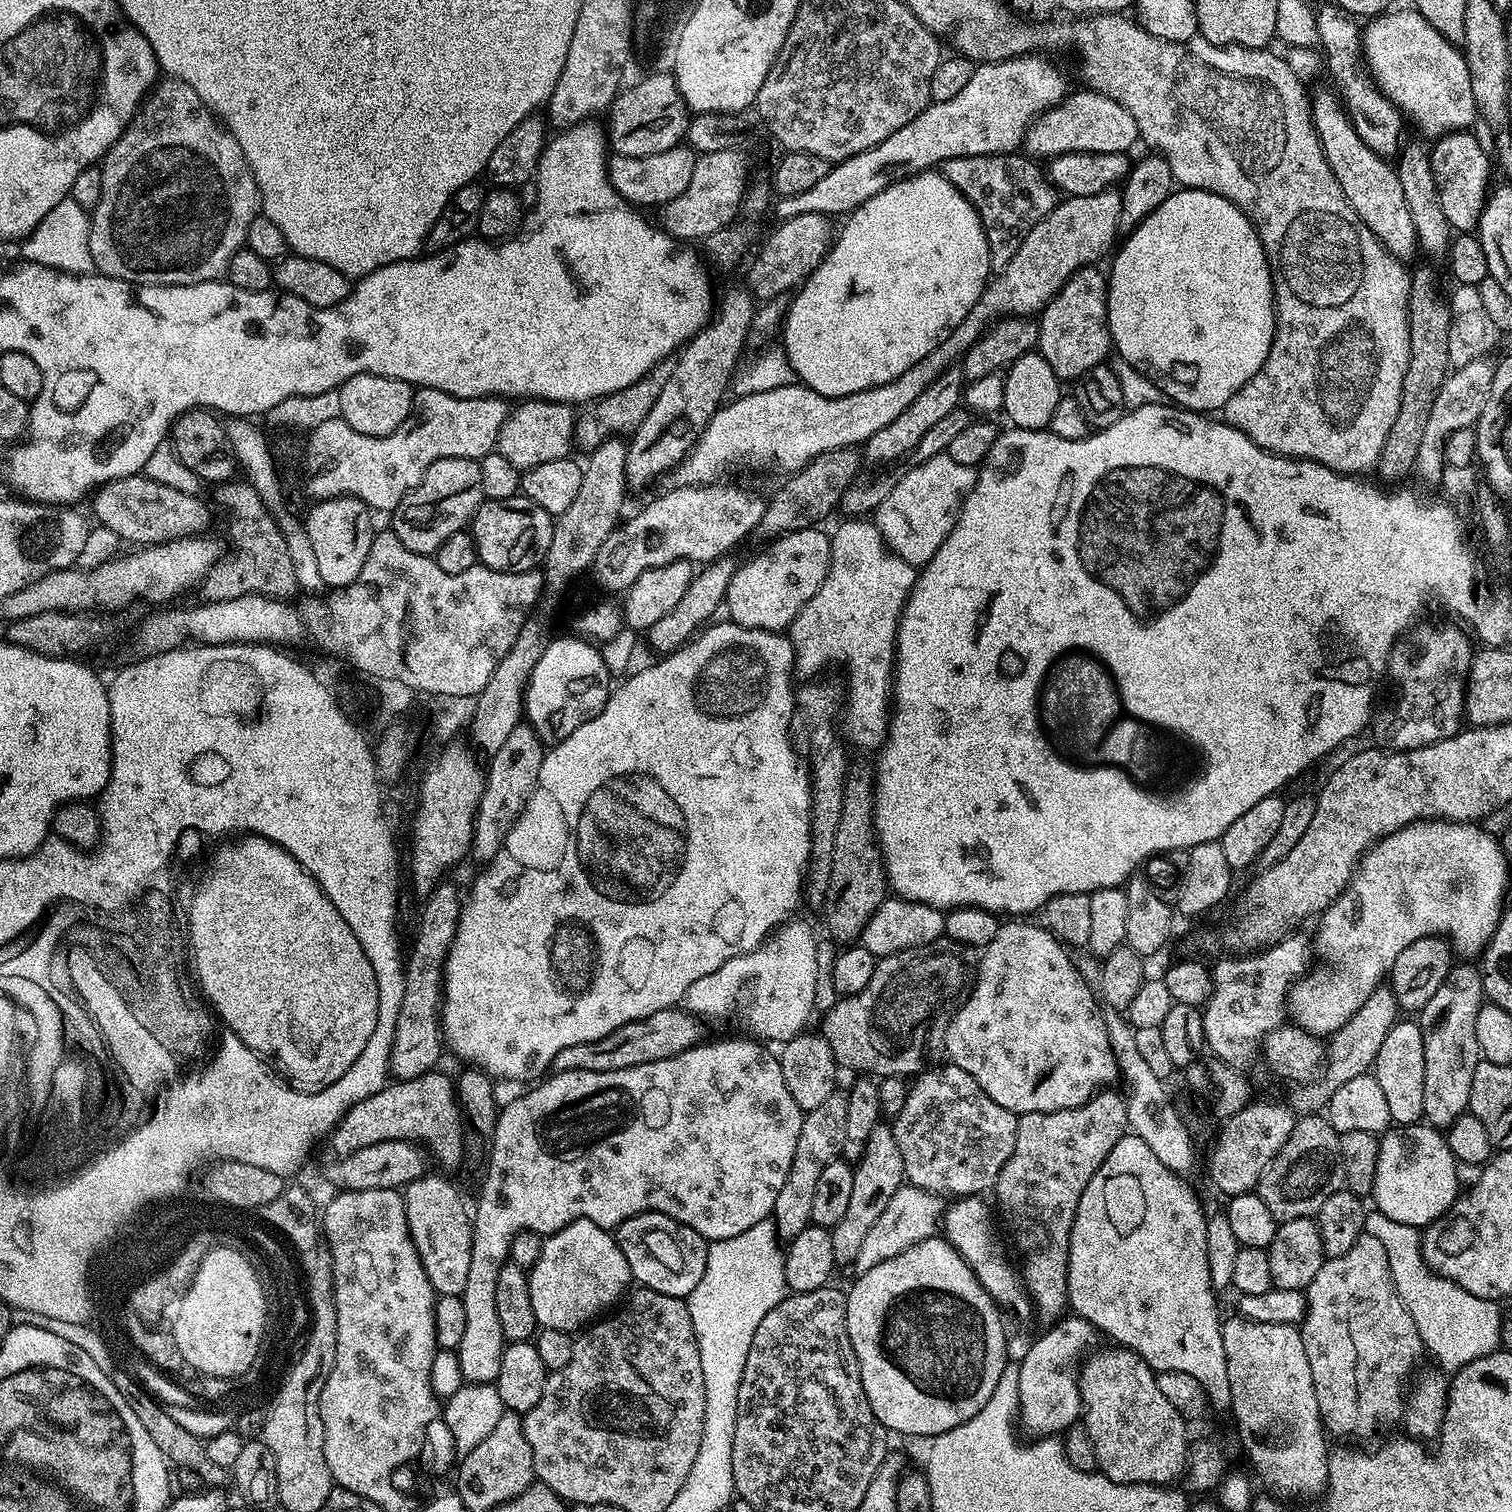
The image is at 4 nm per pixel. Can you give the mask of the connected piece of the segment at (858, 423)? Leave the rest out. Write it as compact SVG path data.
M1116 190L1061 199L1056 209L1046 218L1042 218L1042 222L1038 222L1038 226L1034 226L1030 234L1026 234L1022 246L1018 246L1018 254L1010 258L1008 265L984 289L984 293L978 298L970 314L962 318L962 322L958 322L954 331L937 348L930 350L930 354L926 354L922 362L906 370L906 374L894 378L894 382L886 382L882 386L874 386L870 390L845 396L823 396L810 390L805 384L793 382L786 386L778 386L778 390L762 390L758 394L736 396L732 401L729 399L727 403L717 408L688 457L671 473L670 479L673 480L671 483L682 488L712 486L719 481L716 479L719 478L720 472L736 462L769 465L784 472L783 474L791 474L805 468L811 460L818 458L818 454L826 454L830 450L839 448L862 446L874 434L878 434L882 426L890 426L890 422L894 422L894 418L898 418L898 414L902 414L902 410L906 410L906 406L910 406L910 402L914 402L914 398L918 398L918 394L922 394L922 390L930 386L930 382L934 382L947 368L953 367L964 357L970 350L970 346L974 346L974 342L980 340L993 322L1010 316L1035 317L1043 312L1062 285L1077 270L1095 265L1100 262L1096 260L1102 259L1104 255L1107 257L1118 240L1118 214L1121 210L1120 193Z

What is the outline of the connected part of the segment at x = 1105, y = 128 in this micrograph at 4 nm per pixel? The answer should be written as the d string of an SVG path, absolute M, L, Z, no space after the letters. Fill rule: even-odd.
M1073 91L1055 108L1049 108L1032 121L1022 145L1023 151L1029 157L1051 158L1071 152L1131 153L1130 150L1138 144L1140 135L1134 118L1130 118L1130 110L1126 110L1102 92L1083 91Z

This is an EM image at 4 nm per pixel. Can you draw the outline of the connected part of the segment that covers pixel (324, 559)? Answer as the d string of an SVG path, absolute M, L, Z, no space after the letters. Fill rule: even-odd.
M329 496L316 502L309 510L306 531L310 545L314 548L322 582L329 589L344 588L354 582L358 574L362 574L362 566L370 554L374 535L371 515L373 516L370 506L358 496Z

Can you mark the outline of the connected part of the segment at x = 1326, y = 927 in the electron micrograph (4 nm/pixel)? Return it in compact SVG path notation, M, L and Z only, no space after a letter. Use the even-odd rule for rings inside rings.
M1416 820L1413 824L1408 824L1405 828L1398 829L1397 832L1391 832L1390 835L1383 836L1361 856L1356 871L1353 872L1348 885L1344 887L1344 893L1329 905L1324 912L1319 913L1318 916L1320 925L1316 928L1316 940L1314 936L1314 952L1319 960L1321 958L1332 970L1330 972L1311 971L1309 974L1302 976L1300 980L1289 988L1286 1012L1290 1017L1291 1023L1298 1028L1303 1028L1304 1031L1314 1037L1331 1037L1333 1032L1337 1032L1357 1012L1362 1006L1362 1002L1366 1002L1366 998L1370 998L1370 994L1374 994L1374 990L1381 987L1383 980L1380 979L1383 976L1385 979L1391 973L1398 954L1402 954L1402 950L1406 950L1406 946L1410 946L1410 942L1418 942L1418 938L1443 936L1450 941L1453 953L1460 958L1476 958L1483 953L1484 949L1488 947L1488 941L1495 934L1496 927L1499 926L1501 915L1506 907L1504 891L1508 888L1508 864L1510 864L1510 860L1504 854L1501 841L1497 837L1495 840L1486 829L1480 827L1484 826L1476 822L1458 824L1455 820Z

